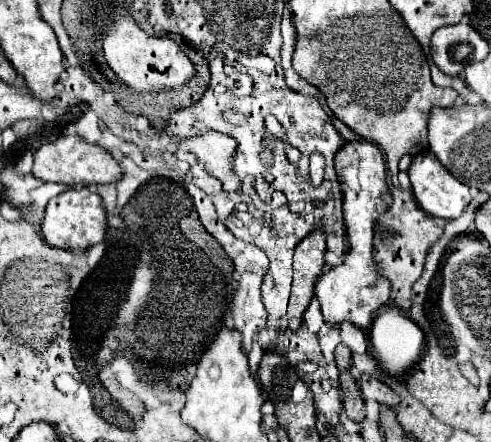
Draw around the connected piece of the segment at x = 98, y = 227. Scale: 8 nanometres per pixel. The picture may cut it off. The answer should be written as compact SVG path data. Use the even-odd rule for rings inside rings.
M70 188L58 194L46 206L46 216L42 220L42 234L50 246L76 252L82 252L88 246L102 242L106 236L106 212L102 208L102 198L90 192L88 188L82 190Z

